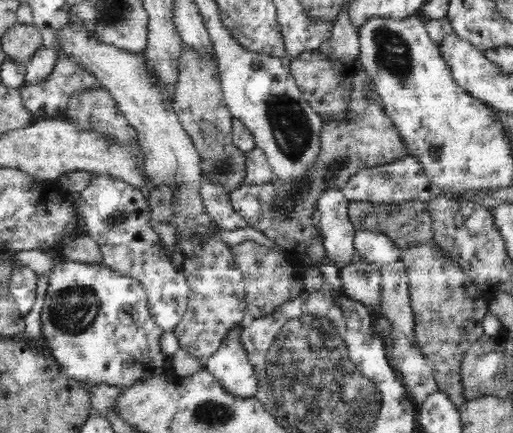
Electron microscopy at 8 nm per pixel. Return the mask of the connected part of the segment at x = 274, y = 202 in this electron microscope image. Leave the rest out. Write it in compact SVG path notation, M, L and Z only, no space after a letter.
M358 65L353 72L354 88L348 107L351 119L342 122L335 120L323 125L319 136L320 153L316 157L314 169L310 169L304 179L298 183L280 183L276 179L260 186L244 183L229 195L233 210L248 222L248 226L274 240L283 253L290 256L301 253L301 257L308 256L316 265L325 263L326 259L325 247L322 239L317 237L316 223L313 222L321 191L330 184L340 190L357 171L392 163L409 155L403 137L380 103L374 82L365 69Z

